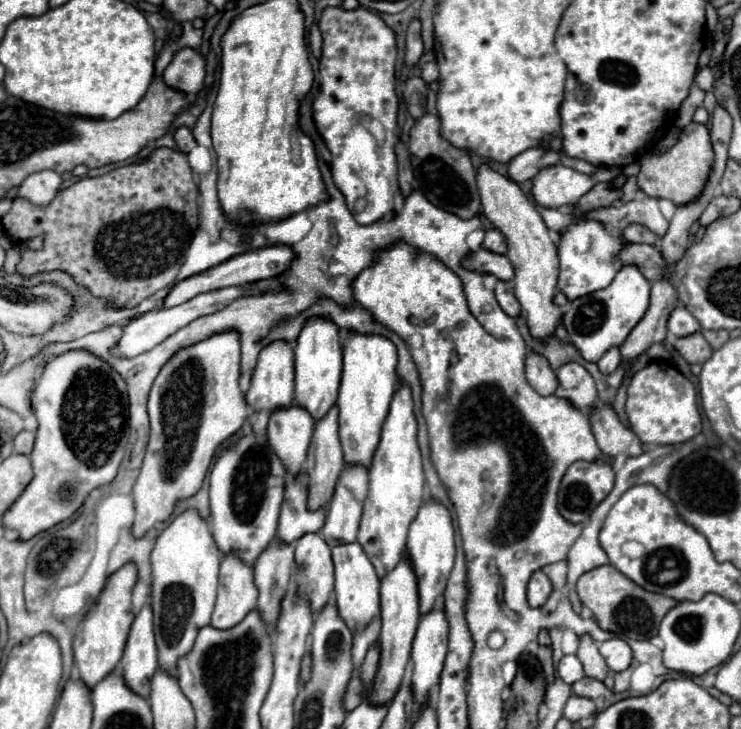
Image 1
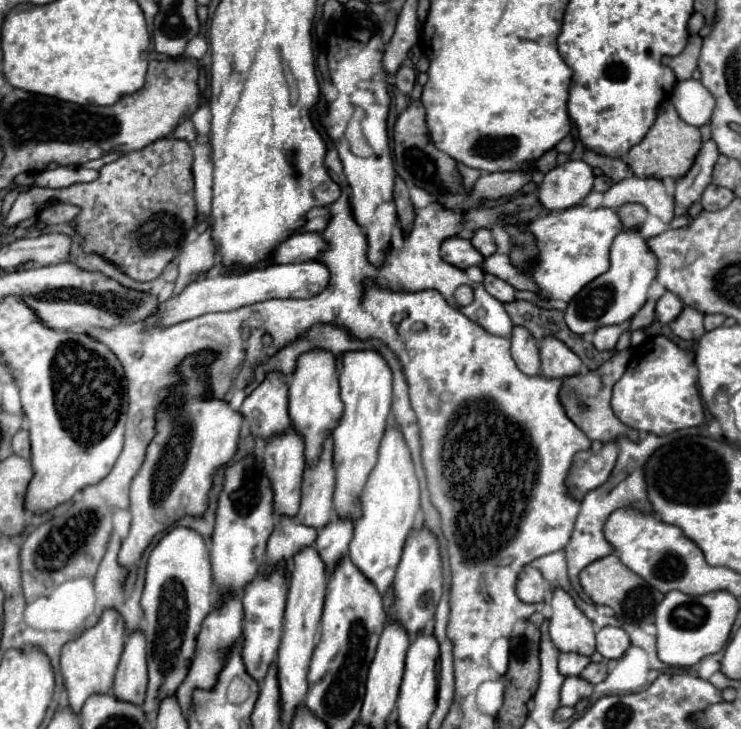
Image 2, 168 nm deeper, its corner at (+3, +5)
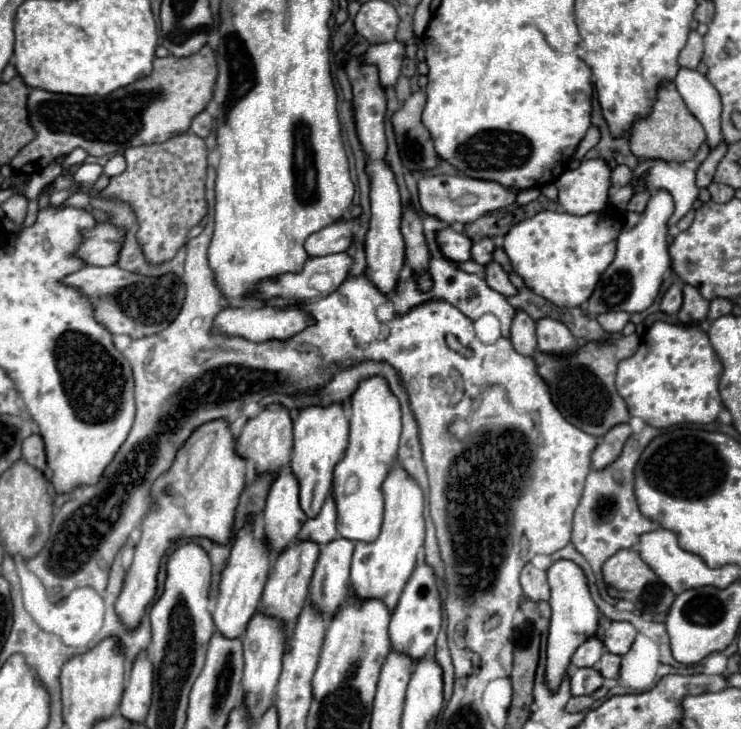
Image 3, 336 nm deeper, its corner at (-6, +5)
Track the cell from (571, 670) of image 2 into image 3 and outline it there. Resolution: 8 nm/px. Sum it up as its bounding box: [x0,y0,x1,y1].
[572,636,604,668]

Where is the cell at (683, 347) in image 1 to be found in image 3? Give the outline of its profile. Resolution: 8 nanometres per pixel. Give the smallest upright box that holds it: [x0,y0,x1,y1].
[678,284,708,324]

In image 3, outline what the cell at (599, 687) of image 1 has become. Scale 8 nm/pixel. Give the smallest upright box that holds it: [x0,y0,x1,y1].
[594,652,620,678]

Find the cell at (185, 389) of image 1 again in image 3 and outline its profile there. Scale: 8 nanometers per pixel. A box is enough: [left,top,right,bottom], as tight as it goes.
[116,422,246,630]

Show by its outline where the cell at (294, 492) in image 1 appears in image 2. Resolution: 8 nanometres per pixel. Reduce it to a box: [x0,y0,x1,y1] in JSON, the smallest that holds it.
[265,514,317,572]

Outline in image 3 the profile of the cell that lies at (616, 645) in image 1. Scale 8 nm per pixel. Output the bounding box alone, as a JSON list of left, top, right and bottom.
[604,622,636,654]

